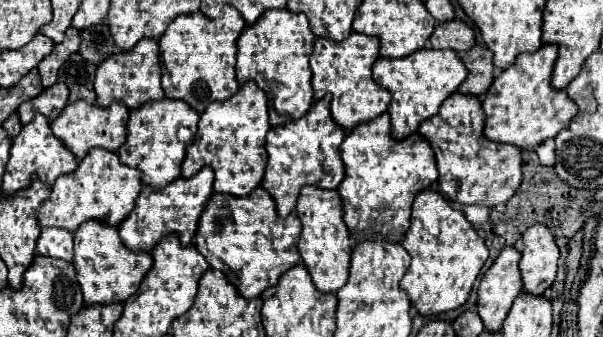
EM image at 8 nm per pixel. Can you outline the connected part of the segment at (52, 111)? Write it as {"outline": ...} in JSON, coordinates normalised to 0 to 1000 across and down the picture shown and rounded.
{"outline":[[[95,240],[85,264],[75,264],[65,288],[58,288],[51,300],[38,300],[38,312],[32,312],[35,365],[38,371],[51,365],[55,341],[61,341],[61,335],[75,341],[81,359],[95,353],[98,335],[111,312],[111,288],[114,288],[114,264],[104,252],[104,240]]]}

